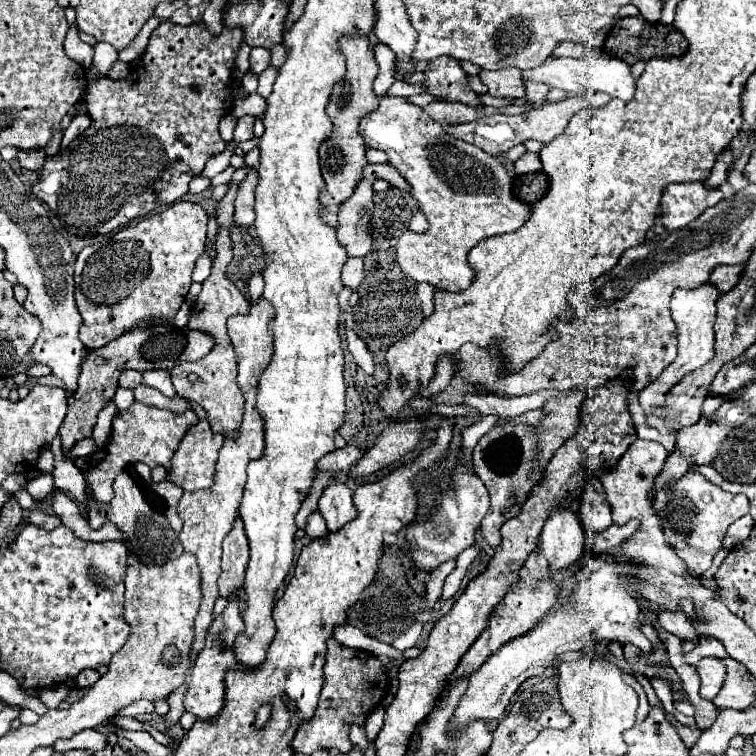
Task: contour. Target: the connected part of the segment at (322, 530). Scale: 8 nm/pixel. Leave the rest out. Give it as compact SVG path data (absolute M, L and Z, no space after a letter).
M314 510L314 512L308 516L306 534L308 534L310 538L322 538L322 536L326 536L326 524L324 524L324 520L322 520L322 516L320 516L318 510Z

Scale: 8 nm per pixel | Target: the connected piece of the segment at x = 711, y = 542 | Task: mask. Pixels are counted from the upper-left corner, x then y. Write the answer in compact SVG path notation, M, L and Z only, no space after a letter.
M688 472L680 484L672 484L670 492L658 492L652 498L656 516L662 518L666 542L678 550L694 576L700 576L712 566L712 558L722 548L722 540L730 524L748 514L748 498L744 494L730 494L708 482L700 472Z

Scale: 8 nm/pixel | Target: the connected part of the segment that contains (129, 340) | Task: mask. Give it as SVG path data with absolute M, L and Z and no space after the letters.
M160 326L152 328L152 332L128 332L128 336L120 336L120 340L112 340L110 344L90 350L82 362L82 372L78 376L78 390L68 398L68 414L58 430L62 438L62 452L68 458L72 446L78 440L90 438L92 428L96 424L98 412L114 398L118 376L126 368L134 370L172 370L176 364L184 360L200 360L210 352L212 338L204 336L202 332L188 332L186 328L178 326Z

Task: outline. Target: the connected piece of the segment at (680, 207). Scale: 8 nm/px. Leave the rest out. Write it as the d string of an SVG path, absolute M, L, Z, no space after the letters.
M704 182L672 184L662 196L662 222L672 232L684 228L698 218L706 208L716 206L722 200L722 192L708 188Z

